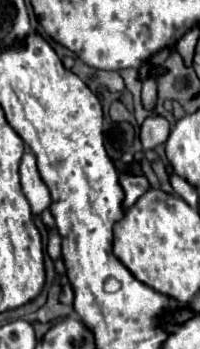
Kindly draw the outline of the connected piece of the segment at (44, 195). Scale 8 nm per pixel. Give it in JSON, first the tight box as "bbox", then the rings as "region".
{"bbox":[20,151,50,215],"region":[[[26,151],[22,157],[20,179],[22,179],[22,191],[32,205],[32,213],[34,215],[42,213],[50,205],[50,191],[46,183],[42,181],[38,167],[36,167],[36,157],[30,151]]]}

